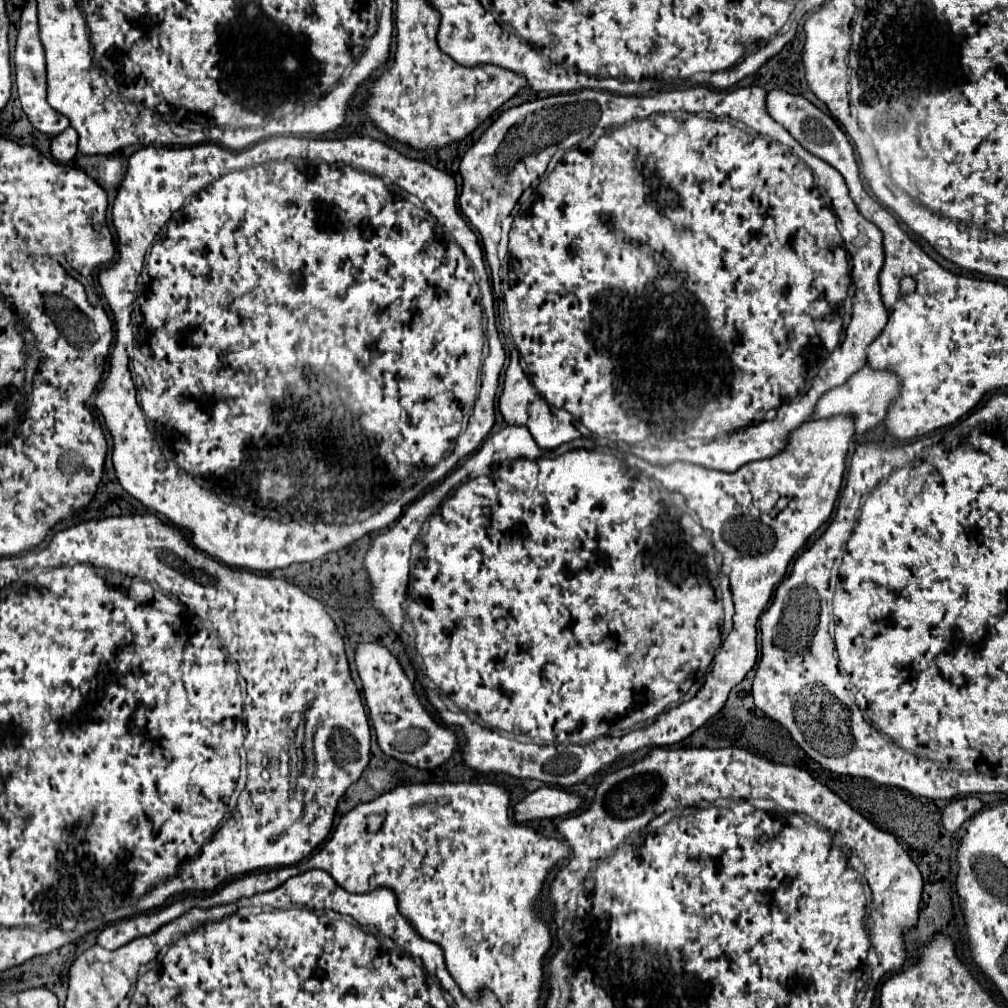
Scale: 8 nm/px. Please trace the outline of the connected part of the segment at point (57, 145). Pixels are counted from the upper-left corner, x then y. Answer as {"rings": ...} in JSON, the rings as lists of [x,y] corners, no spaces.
{"rings":[[[69,126],[63,134],[57,134],[51,140],[51,154],[57,162],[71,162],[77,154],[77,132]]]}

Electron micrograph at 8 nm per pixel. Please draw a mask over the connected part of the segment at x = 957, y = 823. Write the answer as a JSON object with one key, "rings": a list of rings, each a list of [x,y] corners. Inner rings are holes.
{"rings":[[[963,796],[955,798],[943,810],[943,826],[949,832],[957,832],[971,816],[975,816],[983,808],[983,802],[977,796]]]}

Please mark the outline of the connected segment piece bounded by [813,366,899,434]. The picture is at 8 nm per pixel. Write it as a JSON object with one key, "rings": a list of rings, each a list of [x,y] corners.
{"rings":[[[861,368],[857,374],[853,374],[843,386],[837,386],[821,396],[821,400],[815,406],[813,418],[827,418],[835,414],[847,414],[855,420],[855,432],[863,434],[865,430],[873,428],[887,416],[887,404],[895,400],[895,392],[899,392],[899,380],[891,376],[891,372],[871,372],[871,368]]]}

